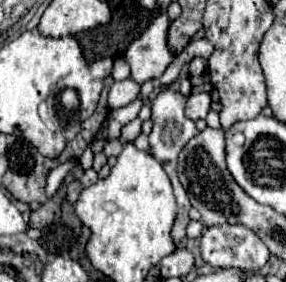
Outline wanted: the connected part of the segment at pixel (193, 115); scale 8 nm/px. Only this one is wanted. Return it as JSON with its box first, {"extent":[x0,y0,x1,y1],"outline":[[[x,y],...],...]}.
{"extent":[186,92,210,120],"outline":[[[198,92],[198,94],[190,94],[186,100],[186,116],[190,120],[198,120],[198,118],[206,118],[208,110],[210,110],[210,94],[206,92]]]}

